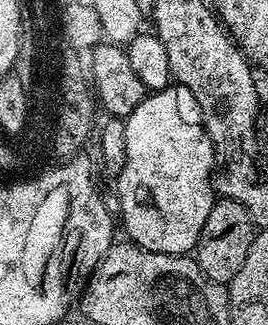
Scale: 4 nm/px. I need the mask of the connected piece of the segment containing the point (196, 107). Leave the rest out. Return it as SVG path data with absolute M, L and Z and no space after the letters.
M171 84L162 90L147 93L146 99L125 119L128 152L124 168L116 175L118 206L126 225L129 241L146 250L161 254L189 255L197 247L204 220L212 212L216 190L212 185L214 145L202 125L202 105L188 92L188 88Z

